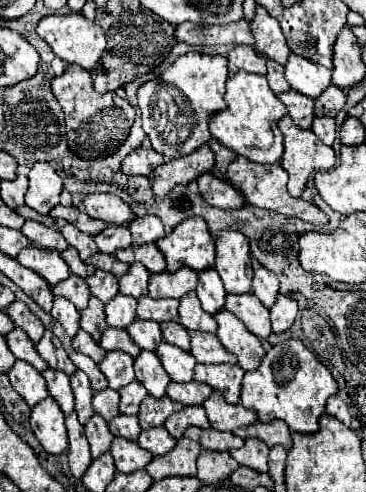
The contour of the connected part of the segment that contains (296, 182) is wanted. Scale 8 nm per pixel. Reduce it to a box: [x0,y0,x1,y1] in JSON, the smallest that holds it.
[278,115,336,197]

